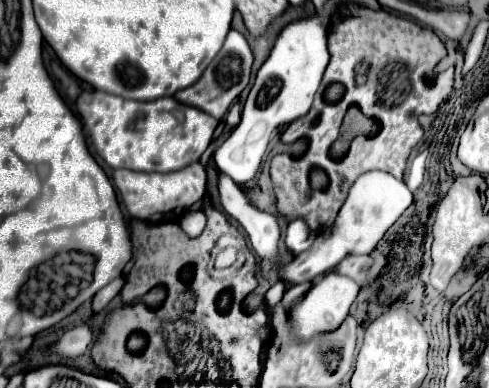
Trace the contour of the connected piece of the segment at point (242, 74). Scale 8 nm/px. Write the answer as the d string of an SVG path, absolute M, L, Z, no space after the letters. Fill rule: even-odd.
M231 29L231 31L227 33L227 39L225 39L221 51L219 51L219 53L215 55L215 59L209 63L209 67L205 69L205 73L201 75L201 79L199 79L195 85L183 89L183 91L181 91L179 95L175 95L175 97L177 97L181 103L193 105L193 107L197 107L197 109L213 115L215 119L221 119L221 117L227 113L227 109L231 107L233 99L247 87L249 77L251 77L251 65L253 65L253 55L251 55L251 49L249 49L245 37L243 37L239 31Z

